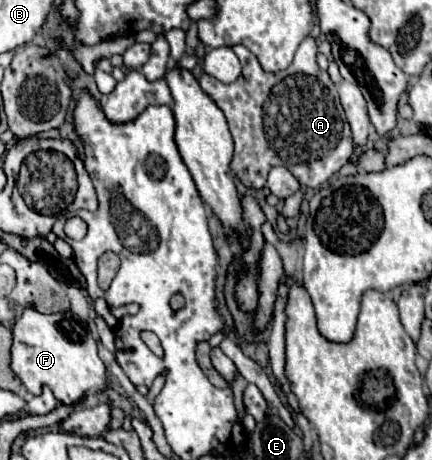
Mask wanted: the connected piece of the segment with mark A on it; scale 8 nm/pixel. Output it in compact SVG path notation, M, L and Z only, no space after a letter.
M307 36L299 44L289 68L279 74L267 74L245 46L235 46L233 50L241 58L243 66L243 72L235 82L223 84L209 74L203 74L199 80L203 92L213 98L227 118L229 132L235 142L231 162L233 174L247 188L261 190L267 182L267 172L273 166L283 166L299 180L299 184L319 188L349 162L353 142L339 102L323 100L323 84L333 82L317 64L319 50L315 40Z

